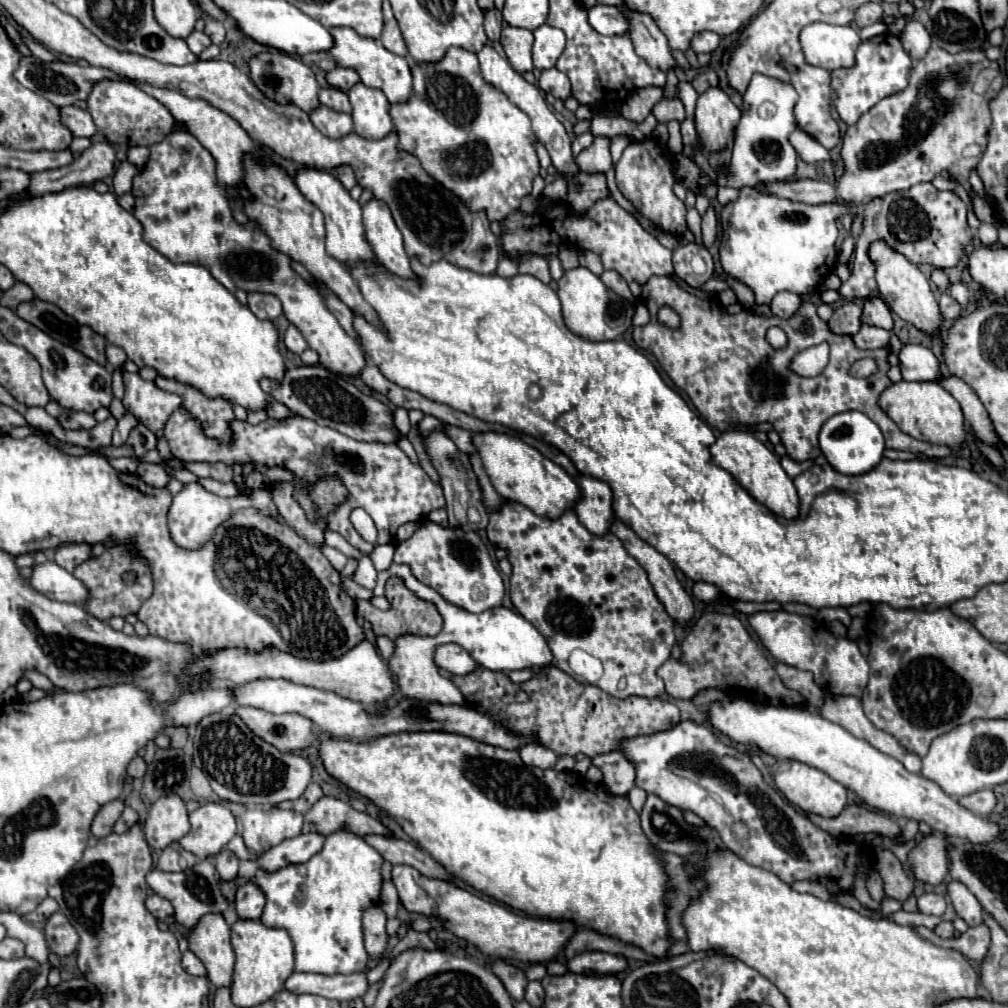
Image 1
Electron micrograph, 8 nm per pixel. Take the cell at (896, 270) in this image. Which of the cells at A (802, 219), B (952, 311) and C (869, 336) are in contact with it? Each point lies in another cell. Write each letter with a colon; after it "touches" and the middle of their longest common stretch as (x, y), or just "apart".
A: apart
B: touches (939, 308)
C: apart

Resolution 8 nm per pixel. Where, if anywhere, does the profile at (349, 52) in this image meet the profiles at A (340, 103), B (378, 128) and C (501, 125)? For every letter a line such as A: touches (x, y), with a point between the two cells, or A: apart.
A: apart
B: touches (377, 89)
C: touches (412, 85)

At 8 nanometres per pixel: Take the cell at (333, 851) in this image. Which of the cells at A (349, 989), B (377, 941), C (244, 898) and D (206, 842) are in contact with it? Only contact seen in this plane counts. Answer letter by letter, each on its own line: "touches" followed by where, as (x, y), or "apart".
A: touches (330, 974)
B: touches (363, 929)
C: touches (264, 894)
D: apart

